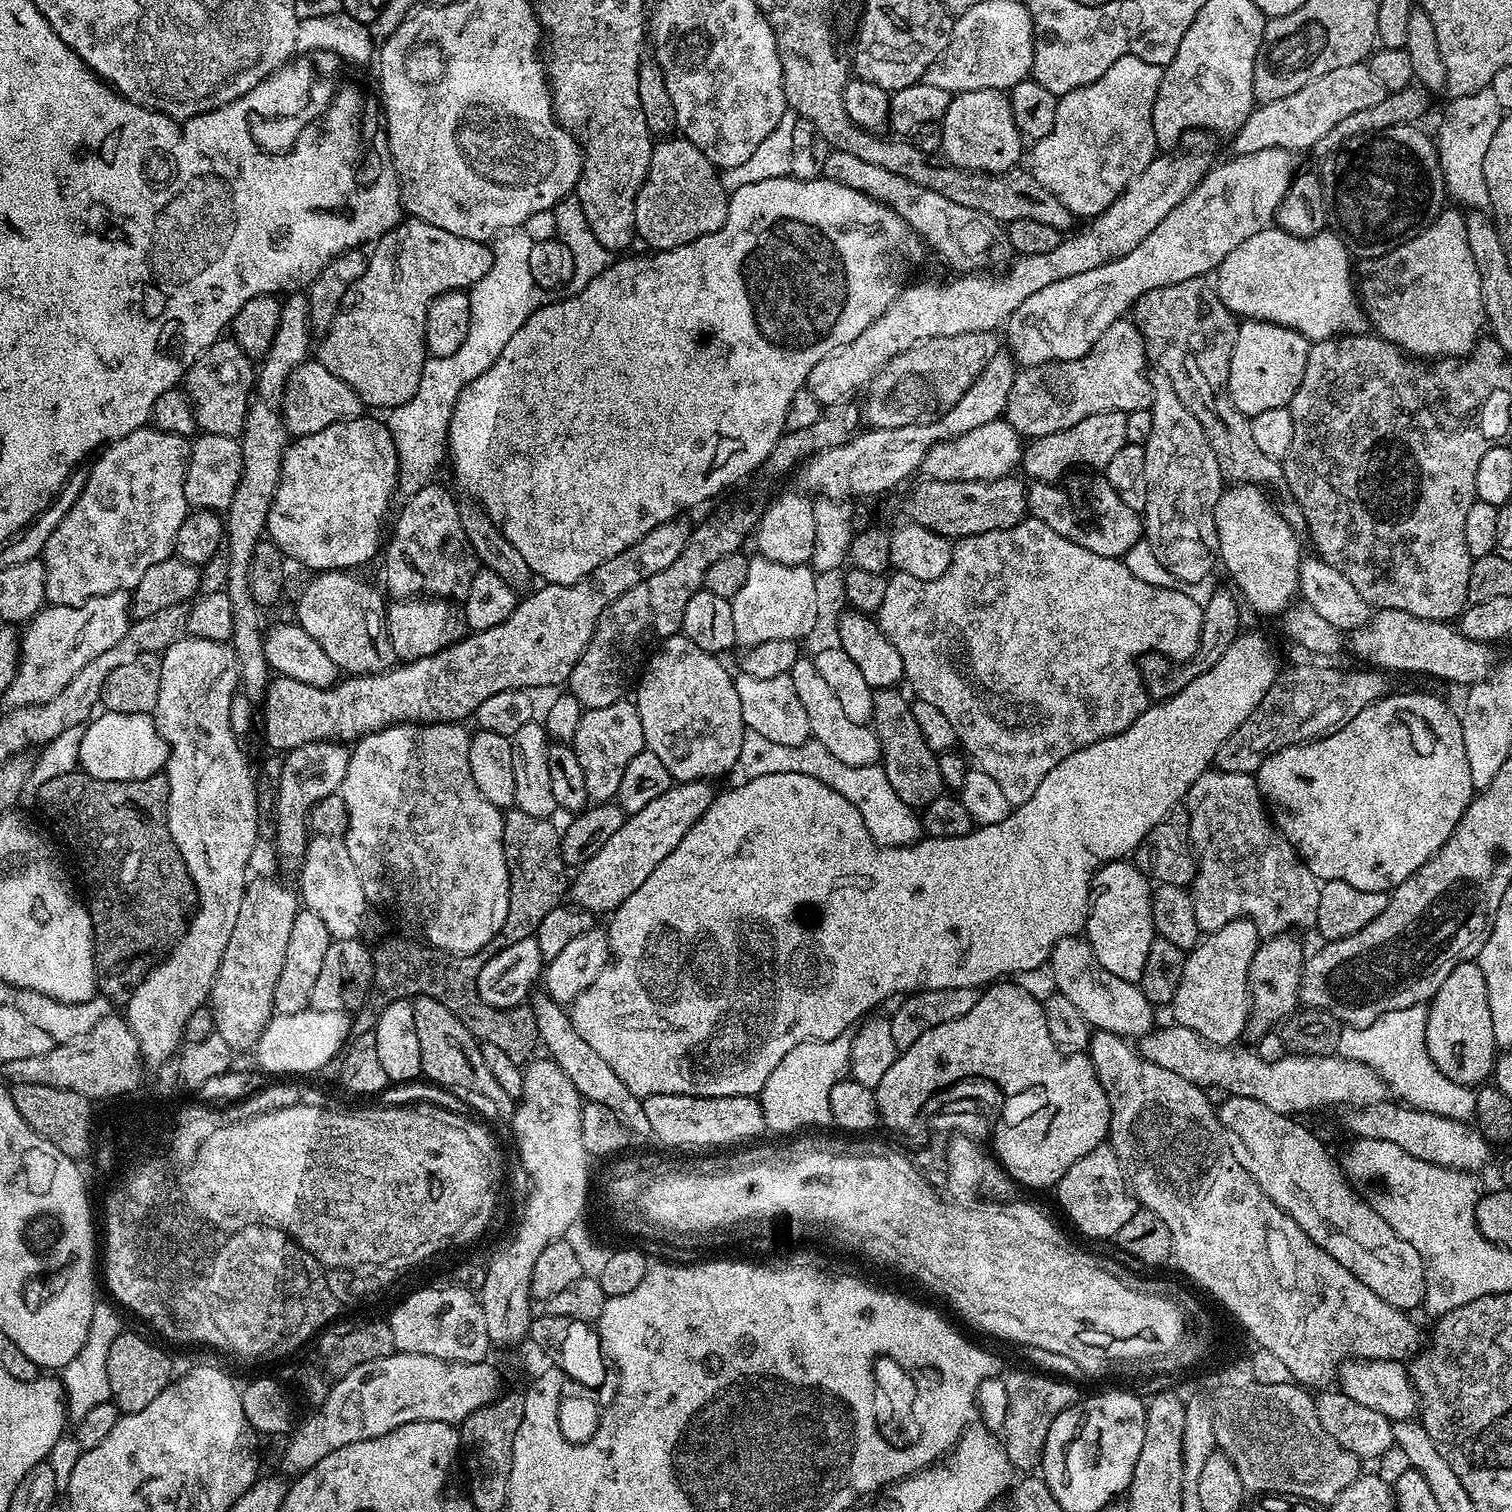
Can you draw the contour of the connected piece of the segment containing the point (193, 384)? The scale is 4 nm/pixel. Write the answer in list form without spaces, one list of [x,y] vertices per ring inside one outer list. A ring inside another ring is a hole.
[[[231,338],[215,340],[188,368],[186,391],[201,433],[239,437],[247,422],[254,389],[254,364]]]

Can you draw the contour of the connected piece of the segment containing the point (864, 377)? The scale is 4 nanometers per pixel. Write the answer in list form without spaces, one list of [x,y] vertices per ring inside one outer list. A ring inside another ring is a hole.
[[[1197,130],[1188,133],[1186,140],[1196,145],[1193,148],[1181,147],[1171,154],[1156,155],[1150,166],[1146,166],[1146,170],[1142,170],[1130,186],[1126,186],[1126,190],[1106,211],[1087,221],[1088,228],[1065,235],[1060,244],[1050,250],[1050,254],[1013,259],[1008,272],[1001,276],[956,274],[952,276],[953,280],[940,285],[909,283],[882,314],[882,318],[870,322],[870,326],[866,326],[854,342],[826,354],[826,358],[810,370],[806,385],[810,394],[814,394],[822,406],[852,400],[856,391],[859,393],[867,389],[872,377],[887,360],[893,360],[898,353],[910,350],[915,344],[954,334],[995,333],[996,327],[1000,328],[1012,312],[1018,310],[1026,298],[1030,298],[1030,294],[1038,294],[1038,290],[1050,286],[1050,282],[1058,282],[1074,274],[1086,274],[1086,270],[1094,270],[1130,254],[1130,250],[1134,250],[1134,246],[1138,246],[1138,242],[1142,242],[1142,238],[1146,238],[1146,234],[1150,234],[1150,230],[1154,230],[1154,226],[1158,226],[1158,222],[1162,222],[1162,218],[1166,218],[1166,214],[1170,214],[1170,210],[1174,210],[1174,206],[1178,206],[1213,167],[1214,159],[1208,153],[1213,137]]]

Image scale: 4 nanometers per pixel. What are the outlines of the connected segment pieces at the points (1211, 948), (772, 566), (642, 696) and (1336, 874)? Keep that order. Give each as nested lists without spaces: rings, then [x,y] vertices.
[[[1252,920],[1226,922],[1222,930],[1209,932],[1185,955],[1182,982],[1170,1005],[1171,1019],[1194,1030],[1210,1044],[1232,1046],[1248,1026],[1248,975],[1250,962],[1261,942]]]
[[[753,555],[748,561],[746,582],[742,585],[742,590],[738,590],[738,594],[731,599],[737,645],[745,649],[771,640],[799,641],[800,636],[810,635],[816,628],[816,619],[820,616],[820,592],[816,589],[816,579],[817,573],[808,564],[786,566],[765,556]]]
[[[677,634],[647,657],[646,667],[635,685],[634,703],[642,718],[644,747],[658,754],[673,781],[712,782],[715,776],[724,776],[739,765],[746,731],[742,702],[738,702],[733,673],[728,673],[720,660],[719,655],[702,650],[690,638]]]
[[[1398,692],[1383,696],[1378,702],[1366,706],[1362,714],[1358,714],[1351,722],[1346,722],[1346,726],[1342,726],[1342,730],[1334,734],[1278,750],[1270,758],[1266,758],[1266,762],[1262,762],[1262,766],[1254,774],[1260,795],[1270,809],[1271,819],[1280,833],[1296,849],[1305,866],[1321,882],[1326,880],[1350,882],[1350,886],[1358,890],[1391,893],[1393,888],[1406,882],[1410,874],[1417,872],[1444,845],[1450,838],[1454,826],[1458,826],[1462,814],[1468,808],[1468,803],[1472,801],[1474,789],[1470,778],[1470,762],[1466,762],[1466,745],[1462,742],[1459,715],[1455,711],[1451,712],[1436,696],[1427,696],[1424,692]]]

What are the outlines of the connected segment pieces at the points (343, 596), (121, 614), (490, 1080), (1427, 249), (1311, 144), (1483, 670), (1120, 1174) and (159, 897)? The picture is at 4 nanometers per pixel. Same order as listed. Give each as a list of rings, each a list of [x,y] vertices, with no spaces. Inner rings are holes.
[[[348,570],[313,575],[313,580],[301,590],[300,597],[296,600],[295,623],[322,646],[327,657],[336,664],[341,673],[369,676],[390,672],[398,661],[394,646],[390,646],[390,634],[384,621],[385,593],[356,576],[358,575]]]
[[[127,591],[95,596],[84,604],[78,606],[62,606],[61,604],[48,604],[40,609],[37,616],[27,621],[26,627],[20,636],[20,659],[16,662],[16,673],[10,682],[10,686],[2,694],[5,709],[28,708],[32,704],[45,704],[50,702],[78,674],[78,670],[90,666],[94,658],[100,657],[106,650],[113,648],[117,642],[126,634],[130,623],[130,596]]]
[[[417,996],[412,1000],[414,1010],[414,1027],[418,1030],[418,1047],[422,1050],[422,1073],[429,1076],[436,1084],[444,1088],[453,1088],[468,1104],[477,1104],[484,1116],[511,1117],[514,1109],[514,1099],[498,1086],[497,1079],[490,1074],[481,1052],[481,1045],[475,1036],[458,1022],[442,1002],[434,998]]]
[[[1445,210],[1441,212],[1440,217],[1429,228],[1422,230],[1422,234],[1410,238],[1410,242],[1406,242],[1386,254],[1376,256],[1373,260],[1359,261],[1358,299],[1370,321],[1371,327],[1374,329],[1375,335],[1395,344],[1397,348],[1413,358],[1428,358],[1424,356],[1432,356],[1431,358],[1463,358],[1476,347],[1482,333],[1485,331],[1486,321],[1484,319],[1484,307],[1482,306],[1482,282],[1478,282],[1478,266],[1474,266],[1474,254],[1470,254],[1470,242],[1466,238],[1464,217],[1465,213],[1463,211],[1451,212],[1451,210]]]
[[[1367,63],[1338,66],[1338,70],[1322,74],[1322,78],[1302,86],[1302,90],[1286,94],[1286,98],[1253,107],[1250,118],[1246,118],[1244,125],[1231,137],[1231,151],[1245,156],[1267,148],[1286,148],[1293,154],[1300,154],[1303,148],[1315,149],[1316,143],[1326,138],[1326,134],[1334,130],[1342,118],[1355,114],[1357,110],[1370,110],[1370,106],[1382,102],[1385,95],[1382,82],[1374,78]]]
[[[1382,608],[1373,611],[1368,617],[1368,623],[1361,628],[1356,628],[1346,640],[1347,647],[1352,647],[1352,652],[1360,660],[1365,660],[1365,665],[1385,673],[1392,672],[1418,672],[1434,676],[1438,680],[1449,680],[1452,684],[1464,684],[1471,686],[1478,681],[1486,679],[1493,667],[1493,649],[1486,644],[1479,644],[1460,633],[1455,623],[1443,620],[1427,620],[1426,618],[1414,618],[1414,614],[1406,614],[1406,610],[1394,610]]]
[[[1108,1142],[1094,1146],[1094,1150],[1086,1154],[1086,1158],[1078,1158],[1078,1162],[1074,1162],[1074,1166],[1070,1166],[1070,1170],[1066,1170],[1066,1174],[1062,1174],[1062,1178],[1055,1184],[1055,1192],[1061,1210],[1072,1219],[1073,1226],[1082,1235],[1093,1236],[1096,1240],[1104,1240],[1107,1236],[1108,1239],[1114,1238],[1118,1230],[1122,1230],[1123,1224],[1130,1222],[1130,1218],[1138,1210],[1138,1201],[1129,1189],[1118,1154]]]
[[[79,770],[49,776],[36,796],[49,822],[72,847],[85,876],[86,903],[94,930],[96,987],[103,999],[126,1002],[183,936],[196,908],[196,888],[192,885],[192,876],[188,873],[186,862],[182,862],[182,854],[178,854],[178,846],[174,846],[174,838],[170,838],[168,829],[168,777],[157,774],[130,782],[110,782]]]

